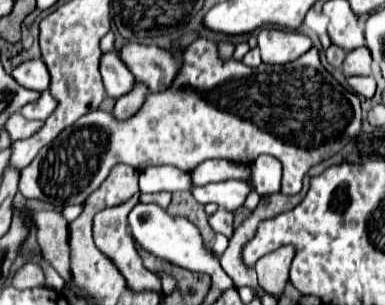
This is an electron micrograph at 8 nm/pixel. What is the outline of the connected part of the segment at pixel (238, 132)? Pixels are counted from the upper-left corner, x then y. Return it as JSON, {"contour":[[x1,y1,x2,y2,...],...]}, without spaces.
{"contour":[[197,39,183,53,183,63,173,83,157,93,149,93,141,109,123,121,117,121,113,113,101,113,95,109,83,115,77,123,67,127,49,145,41,149,23,171,19,191,27,199,47,201,55,207,83,203,117,163,127,163,137,171,151,165,175,165,185,171,193,171,199,163,219,157,237,163,253,163,259,155,267,153,281,161,283,179,281,193,295,195,301,191,301,181,309,167,339,153,361,131,361,99,353,91,337,83,331,73,321,65,319,51,311,47,305,55,285,65,247,67,237,59,221,59,217,43,213,39]]}

